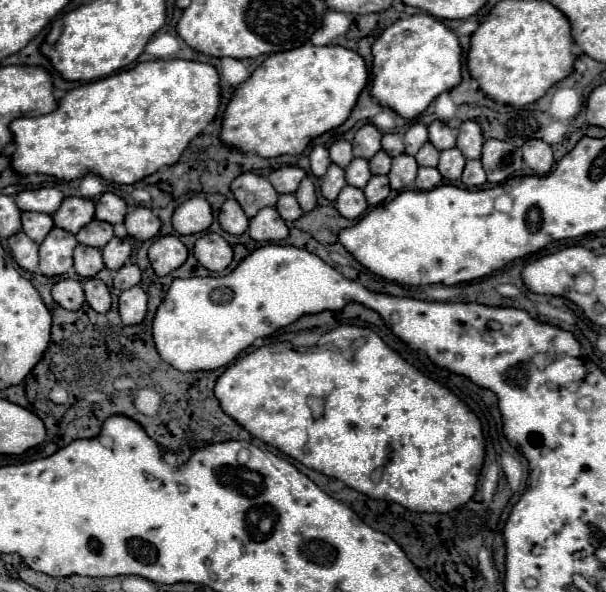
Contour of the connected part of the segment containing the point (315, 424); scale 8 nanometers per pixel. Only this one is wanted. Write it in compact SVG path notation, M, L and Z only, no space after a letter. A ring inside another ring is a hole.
M339 325L337 329L325 333L315 347L311 349L293 349L287 343L275 343L275 345L265 345L255 349L253 353L245 355L243 359L231 363L223 375L217 379L215 383L215 395L221 403L221 409L233 417L239 425L243 425L251 435L255 435L257 439L265 441L271 447L277 447L279 451L283 451L285 455L297 459L299 463L303 463L309 469L315 469L327 477L335 477L339 481L343 481L345 485L349 485L355 491L365 493L371 499L381 499L381 501L395 501L411 511L419 511L419 513L449 513L461 505L465 505L477 487L477 479L483 467L483 459L485 459L485 439L483 439L483 429L481 429L481 421L477 419L477 415L467 407L467 403L463 403L455 393L451 393L447 387L443 387L441 383L433 381L431 377L423 375L417 367L409 365L399 353L395 353L377 333L373 333L367 327L357 327L357 325ZM311 397L319 397L323 399L323 409L321 413L315 417L313 409L309 407L309 399Z

